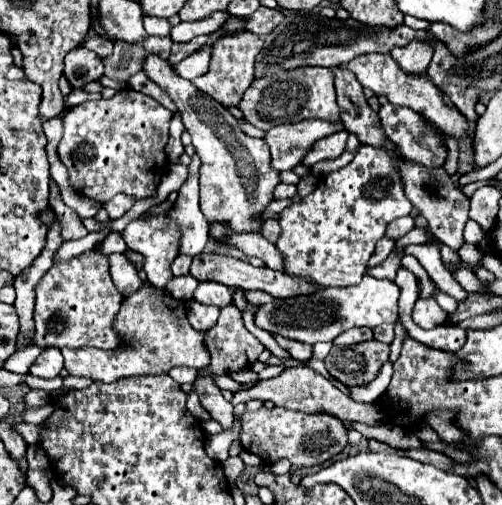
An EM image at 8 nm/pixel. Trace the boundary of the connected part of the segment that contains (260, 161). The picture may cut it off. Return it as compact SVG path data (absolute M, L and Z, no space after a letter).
M147 55L143 71L169 93L183 117L185 129L193 137L193 147L201 159L201 209L207 221L227 223L231 231L259 231L261 221L255 217L273 201L273 189L279 183L279 173L271 169L267 143L263 139L247 137L221 103L199 91L191 81L179 77L171 63L163 61L159 55Z

